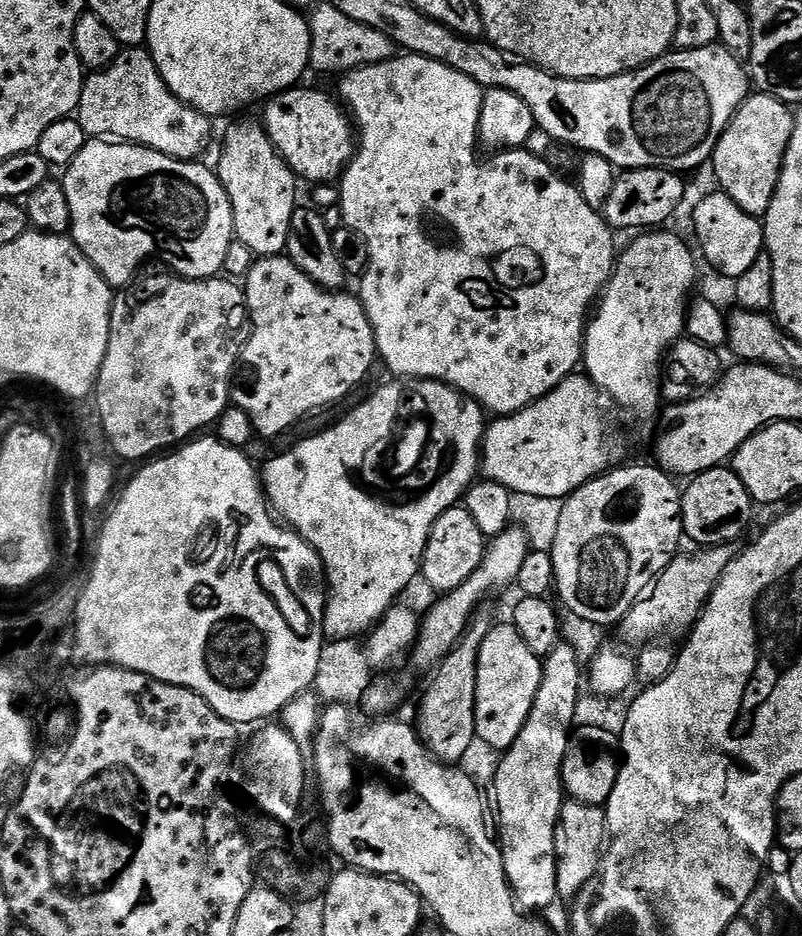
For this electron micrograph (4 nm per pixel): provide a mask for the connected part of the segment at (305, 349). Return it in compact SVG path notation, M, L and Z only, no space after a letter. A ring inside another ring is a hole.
M287 255L266 256L257 259L249 270L246 279L242 284L244 297L248 299L248 318L250 321L250 335L245 344L240 362L236 370L236 375L232 381L232 399L231 403L237 408L246 410L250 414L250 422L254 422L257 437L280 436L287 428L292 428L299 422L303 416L308 416L311 412L316 412L319 408L324 408L327 404L332 404L335 400L340 400L343 396L348 396L364 379L368 376L368 371L372 368L372 363L377 363L378 353L376 351L376 339L374 330L366 318L366 310L360 304L355 295L347 296L344 290L329 290L319 288L306 273L298 270L298 266L293 260L289 260Z

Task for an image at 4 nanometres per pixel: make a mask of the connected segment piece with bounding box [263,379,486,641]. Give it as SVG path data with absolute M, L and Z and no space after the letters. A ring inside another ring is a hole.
M405 379L403 382L392 383L396 384L382 385L369 400L362 401L345 420L330 425L325 432L294 445L289 452L284 452L263 465L268 471L268 489L277 506L279 519L283 520L307 547L313 548L324 563L326 584L330 589L324 606L324 635L329 641L350 640L360 638L360 635L363 637L383 620L384 615L401 599L410 580L421 575L420 564L424 561L426 542L430 538L434 522L438 522L438 518L442 518L442 514L446 514L448 508L457 507L463 501L465 492L472 487L482 468L486 412L477 400L458 391L457 388L451 388L441 380Z

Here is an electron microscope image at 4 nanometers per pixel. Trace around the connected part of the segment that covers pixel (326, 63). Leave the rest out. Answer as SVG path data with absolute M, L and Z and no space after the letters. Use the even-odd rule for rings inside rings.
M331 2L318 5L312 14L310 13L308 24L309 30L312 32L309 56L311 67L315 70L317 68L320 72L337 72L337 74L353 72L354 69L362 68L366 64L381 64L391 60L394 55L394 45L389 36L362 22L354 22L354 18L346 18L346 14L342 14L342 10L338 10Z

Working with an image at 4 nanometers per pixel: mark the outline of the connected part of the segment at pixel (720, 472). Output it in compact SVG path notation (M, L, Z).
M721 466L699 472L683 485L680 505L685 537L696 546L718 548L721 544L735 545L736 539L752 524L752 495L742 486L742 478L731 467Z

